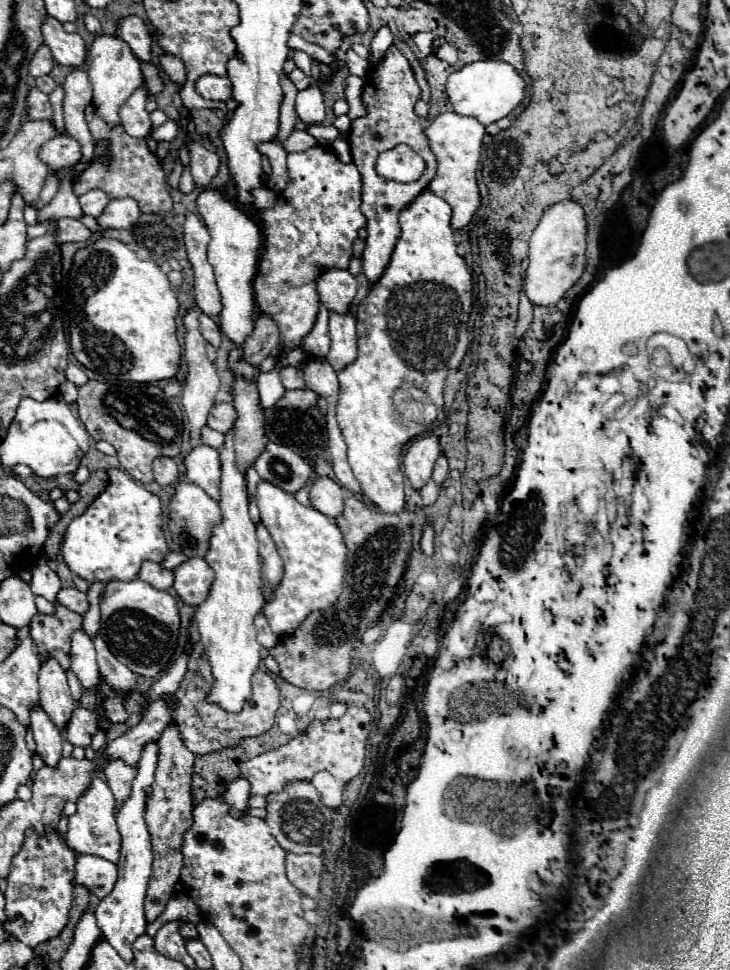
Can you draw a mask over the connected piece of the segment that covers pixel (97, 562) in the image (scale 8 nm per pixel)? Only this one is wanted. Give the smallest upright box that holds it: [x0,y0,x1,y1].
[62,469,168,581]

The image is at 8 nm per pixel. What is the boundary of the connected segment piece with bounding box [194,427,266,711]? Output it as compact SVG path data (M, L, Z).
M234 427L224 435L224 445L218 449L222 477L220 477L220 509L222 521L214 525L206 563L216 573L210 593L202 605L196 607L196 625L200 631L200 641L208 653L212 665L214 687L208 701L218 703L226 711L240 711L250 689L250 677L260 665L260 643L256 639L254 619L264 609L264 581L262 581L262 557L258 553L256 527L248 515L248 501L244 493L244 475L236 465L234 455Z

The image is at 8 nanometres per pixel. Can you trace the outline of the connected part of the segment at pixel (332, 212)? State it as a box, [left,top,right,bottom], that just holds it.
[254,145,366,347]

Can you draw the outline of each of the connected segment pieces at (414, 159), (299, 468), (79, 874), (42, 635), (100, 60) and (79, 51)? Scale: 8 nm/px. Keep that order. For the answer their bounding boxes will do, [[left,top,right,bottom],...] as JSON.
[[376,145,424,183],[256,443,314,493],[74,855,118,899],[30,607,82,669],[88,35,144,125],[42,17,86,67]]

